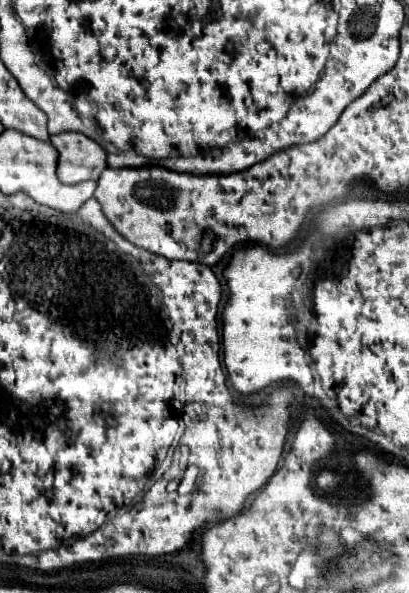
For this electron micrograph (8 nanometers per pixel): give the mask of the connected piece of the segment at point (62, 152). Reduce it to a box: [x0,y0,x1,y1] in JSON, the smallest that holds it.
[51,132,107,184]

